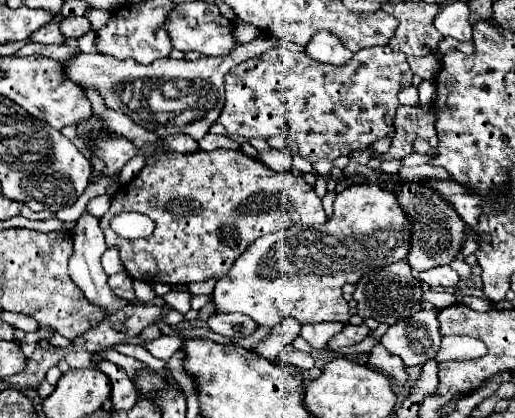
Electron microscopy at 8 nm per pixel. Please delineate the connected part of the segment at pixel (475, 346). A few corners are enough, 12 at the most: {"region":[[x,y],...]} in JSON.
{"region":[[444,336],[434,360],[474,358],[486,354],[482,342],[470,336]]}

